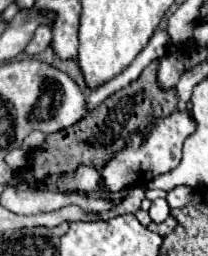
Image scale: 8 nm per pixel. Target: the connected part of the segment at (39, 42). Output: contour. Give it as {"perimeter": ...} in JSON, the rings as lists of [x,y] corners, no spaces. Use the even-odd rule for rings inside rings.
{"perimeter":[[[39,26],[39,28],[37,28],[37,32],[35,32],[35,36],[31,38],[29,46],[25,48],[25,52],[27,52],[29,56],[35,56],[35,54],[43,52],[45,48],[49,48],[49,46],[51,46],[51,40],[53,40],[51,30],[49,30],[47,26]]]}

